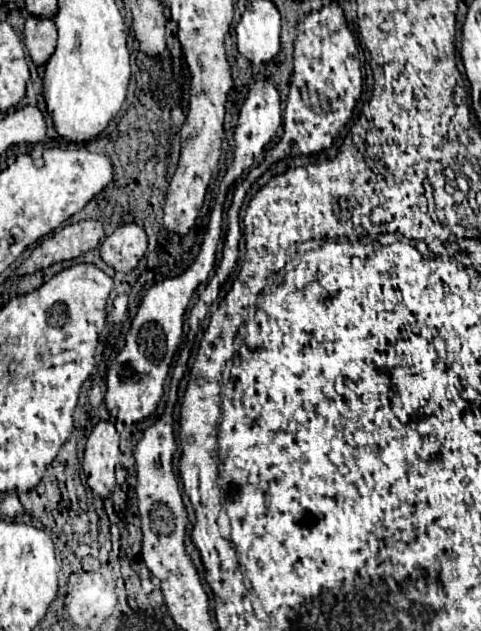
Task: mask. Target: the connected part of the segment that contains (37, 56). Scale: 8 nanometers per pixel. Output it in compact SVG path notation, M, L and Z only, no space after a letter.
M34 17L26 19L24 29L24 45L36 65L42 65L50 59L56 49L56 25L52 19Z

